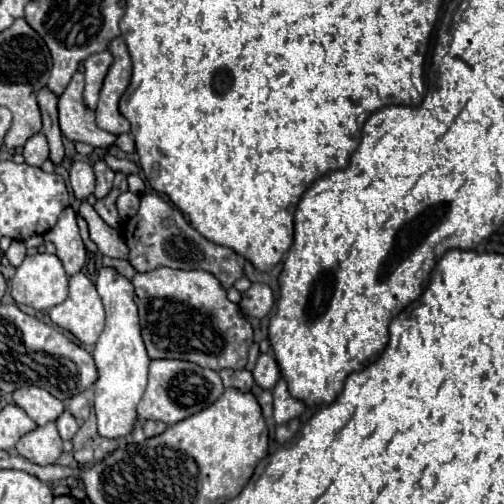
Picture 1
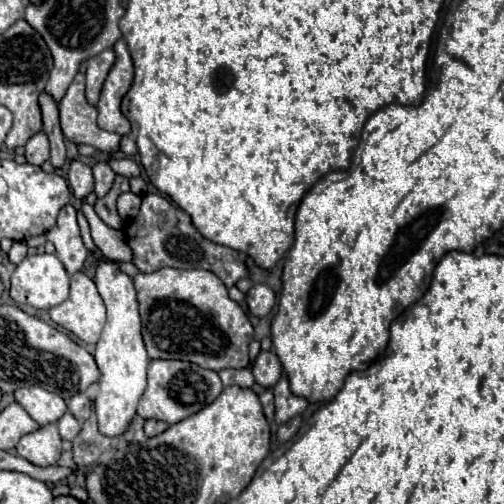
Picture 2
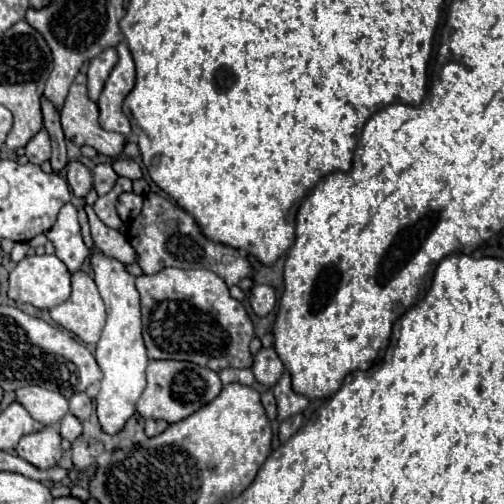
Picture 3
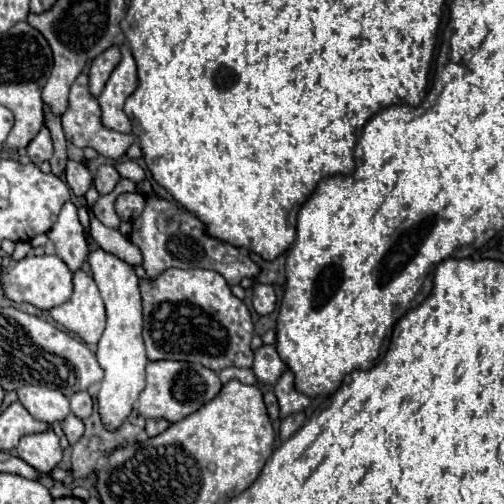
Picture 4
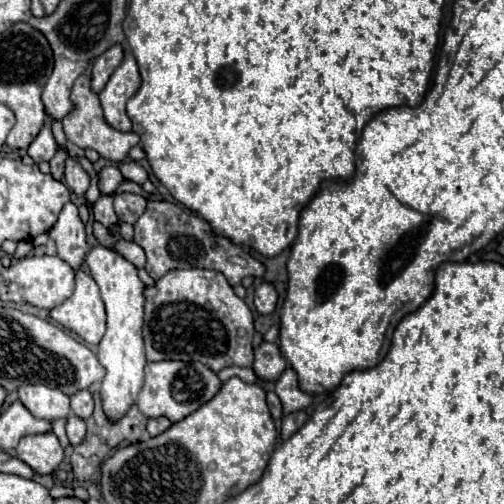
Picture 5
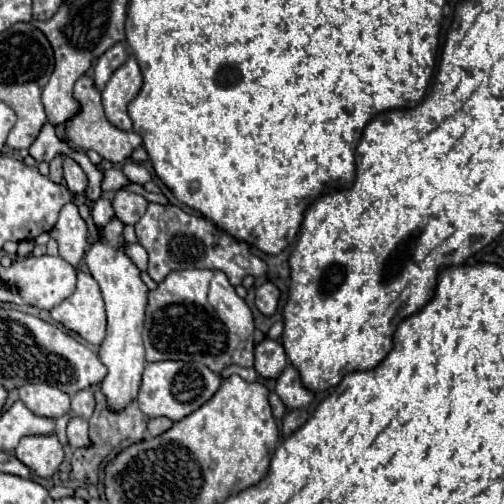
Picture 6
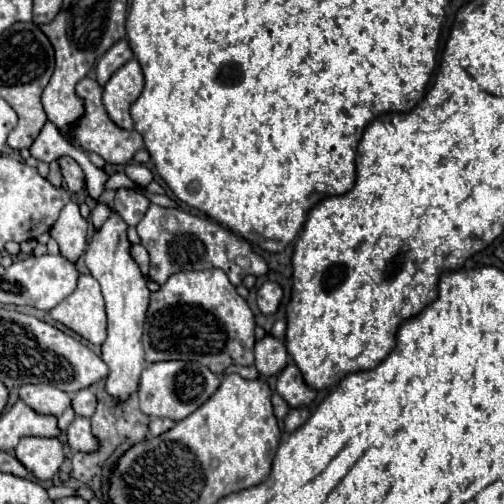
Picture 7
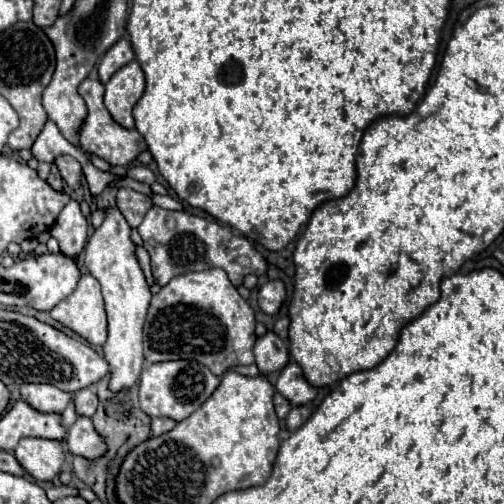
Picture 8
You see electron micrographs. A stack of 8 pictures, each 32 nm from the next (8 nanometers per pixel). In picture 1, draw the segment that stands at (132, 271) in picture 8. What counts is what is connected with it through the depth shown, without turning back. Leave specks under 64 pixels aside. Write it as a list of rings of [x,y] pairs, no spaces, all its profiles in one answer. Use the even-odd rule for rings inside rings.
[[[100,268],[96,272],[96,290],[104,302],[106,310],[106,328],[100,334],[94,350],[94,364],[98,370],[98,380],[94,382],[94,412],[98,418],[98,432],[104,438],[122,438],[132,432],[138,418],[136,406],[146,388],[146,374],[150,358],[146,354],[138,310],[134,304],[132,282],[124,276],[118,276],[114,268]]]

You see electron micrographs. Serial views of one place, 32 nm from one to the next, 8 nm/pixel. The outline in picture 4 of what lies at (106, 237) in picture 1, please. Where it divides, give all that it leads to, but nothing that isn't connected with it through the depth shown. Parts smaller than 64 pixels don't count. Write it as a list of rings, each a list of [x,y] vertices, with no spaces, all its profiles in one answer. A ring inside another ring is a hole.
[[[88,206],[88,214],[90,214],[90,234],[94,238],[94,242],[108,254],[118,256],[120,260],[128,262],[128,264],[142,264],[142,254],[140,250],[128,240],[124,238],[116,228],[108,228],[104,226],[92,212],[92,208]]]

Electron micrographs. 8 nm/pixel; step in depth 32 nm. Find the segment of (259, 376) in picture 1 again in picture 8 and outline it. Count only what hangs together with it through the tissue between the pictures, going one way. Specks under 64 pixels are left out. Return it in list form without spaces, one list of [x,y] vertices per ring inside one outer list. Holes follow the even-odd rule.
[[[266,332],[254,344],[256,366],[262,374],[272,374],[282,370],[288,364],[288,350],[278,346],[278,336],[274,332]]]

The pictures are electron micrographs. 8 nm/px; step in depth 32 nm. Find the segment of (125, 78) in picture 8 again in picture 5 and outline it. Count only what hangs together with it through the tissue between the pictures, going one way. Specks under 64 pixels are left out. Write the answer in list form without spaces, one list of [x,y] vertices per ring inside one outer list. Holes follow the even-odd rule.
[[[124,44],[124,60],[122,64],[114,70],[112,78],[106,82],[104,90],[100,92],[100,104],[104,110],[104,120],[108,126],[120,130],[120,132],[130,132],[132,122],[126,116],[126,102],[136,94],[140,88],[140,72],[136,66],[136,60],[130,52],[130,46]]]

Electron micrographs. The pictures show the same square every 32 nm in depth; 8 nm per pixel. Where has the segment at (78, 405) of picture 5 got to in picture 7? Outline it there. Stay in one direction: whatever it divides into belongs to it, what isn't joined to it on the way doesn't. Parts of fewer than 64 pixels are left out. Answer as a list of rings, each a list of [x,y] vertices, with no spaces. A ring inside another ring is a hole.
[[[78,390],[76,394],[72,394],[72,408],[76,412],[76,416],[84,416],[90,418],[96,410],[96,396],[92,390]]]

